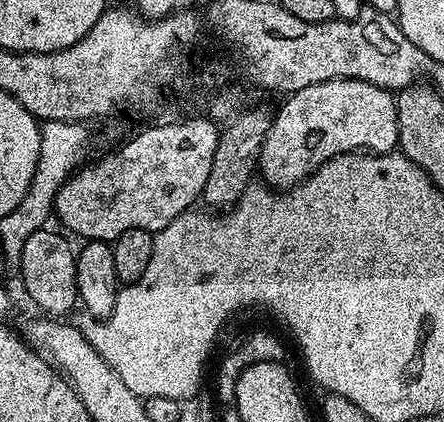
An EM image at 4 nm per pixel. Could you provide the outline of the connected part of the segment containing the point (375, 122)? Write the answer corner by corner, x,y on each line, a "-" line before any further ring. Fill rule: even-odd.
332,79
323,81
319,85
307,85
307,89
299,89
288,96
289,99
280,108
276,108
271,129
267,129
267,137
261,146
261,158
259,160
259,175
266,184
273,189
288,189
302,183
308,175
316,173
327,161
331,161
340,155
351,155
354,153
372,153
374,155
390,154
398,146
397,141
397,101
394,92
383,89
379,85
371,85
371,81
359,81
358,79

